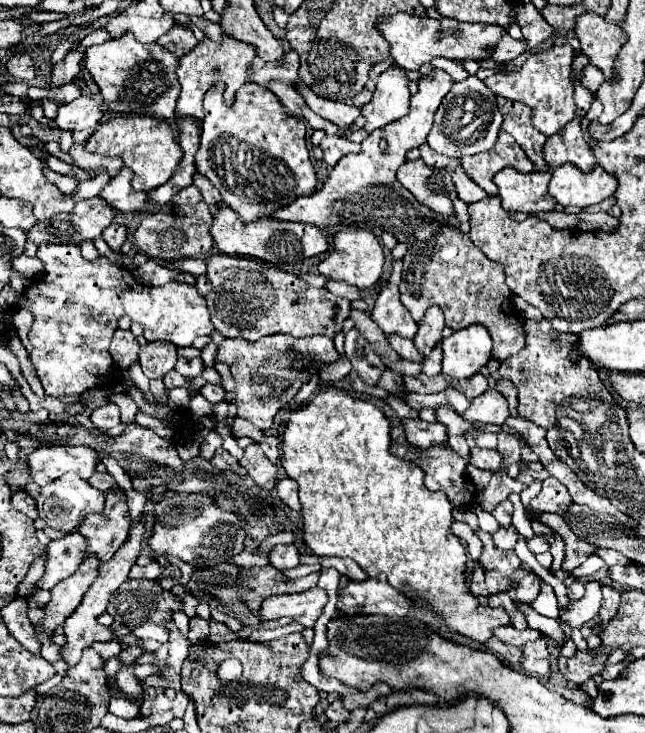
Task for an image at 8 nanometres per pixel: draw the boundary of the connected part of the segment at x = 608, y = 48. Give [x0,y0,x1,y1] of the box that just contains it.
[574,12,626,80]

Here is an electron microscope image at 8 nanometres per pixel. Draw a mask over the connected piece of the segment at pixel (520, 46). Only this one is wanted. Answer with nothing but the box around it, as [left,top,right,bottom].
[490,34,528,62]

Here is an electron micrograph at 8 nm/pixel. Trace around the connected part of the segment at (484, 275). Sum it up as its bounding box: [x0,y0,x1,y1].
[274,70,524,362]

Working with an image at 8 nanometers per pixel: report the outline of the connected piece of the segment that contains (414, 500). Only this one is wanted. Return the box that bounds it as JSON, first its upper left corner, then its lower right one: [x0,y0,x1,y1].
[280,386,510,642]

